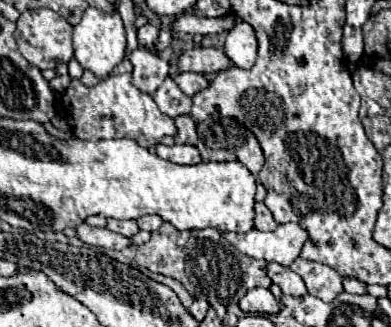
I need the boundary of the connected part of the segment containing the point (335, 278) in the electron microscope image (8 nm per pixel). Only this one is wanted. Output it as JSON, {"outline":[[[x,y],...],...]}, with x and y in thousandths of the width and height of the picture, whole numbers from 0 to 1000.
{"outline":[[[762,786],[747,823],[772,847],[793,902],[808,902],[829,920],[849,920],[875,890],[875,847],[839,810]]]}

